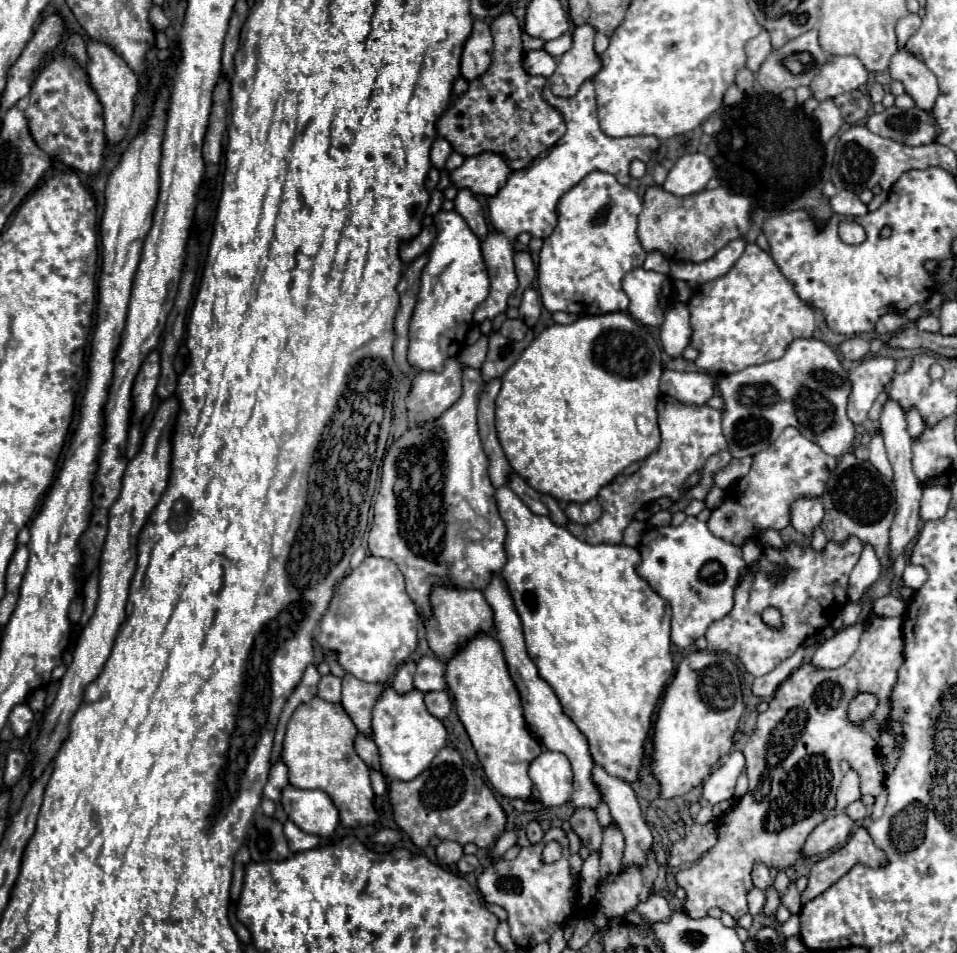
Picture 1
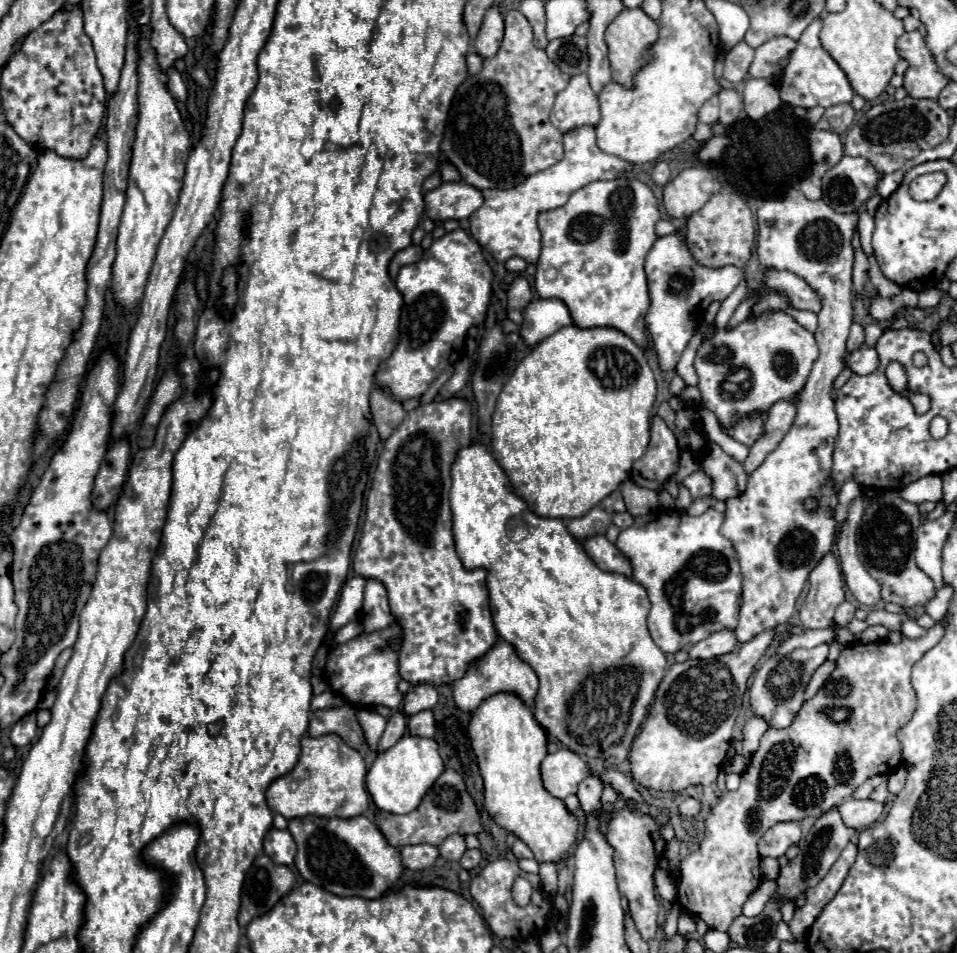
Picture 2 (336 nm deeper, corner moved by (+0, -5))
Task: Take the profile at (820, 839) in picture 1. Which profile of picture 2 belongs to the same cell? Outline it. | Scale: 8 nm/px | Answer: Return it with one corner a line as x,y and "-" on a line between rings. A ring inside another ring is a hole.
850,799
850,801
844,801
838,807
838,811
842,815
844,825
848,825
850,829
862,831
862,829
870,827
872,823
876,823
882,817
884,805
876,803
876,801
870,801
870,799
864,799
864,801

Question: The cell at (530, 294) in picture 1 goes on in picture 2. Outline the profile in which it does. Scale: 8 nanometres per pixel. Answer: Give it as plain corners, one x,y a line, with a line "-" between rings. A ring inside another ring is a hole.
534,299
524,311
520,335
526,345
536,345
568,325
572,325
570,311
560,299

